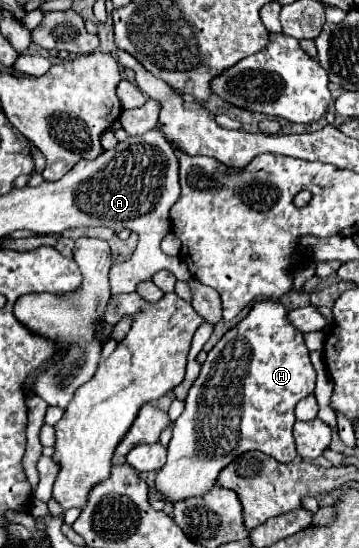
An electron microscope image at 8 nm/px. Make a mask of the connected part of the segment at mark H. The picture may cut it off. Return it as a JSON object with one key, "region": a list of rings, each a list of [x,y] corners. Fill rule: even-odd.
{"region":[[[257,301],[251,307],[249,315],[231,331],[227,331],[221,341],[209,351],[197,381],[189,389],[185,411],[173,423],[173,437],[167,447],[169,455],[167,463],[157,475],[157,489],[167,495],[169,503],[181,501],[189,495],[201,495],[213,487],[219,471],[245,451],[261,451],[279,463],[295,461],[299,457],[291,433],[295,423],[295,405],[303,397],[311,395],[313,389],[315,369],[311,365],[303,333],[289,321],[289,309],[285,309],[285,305],[279,301]]]}

